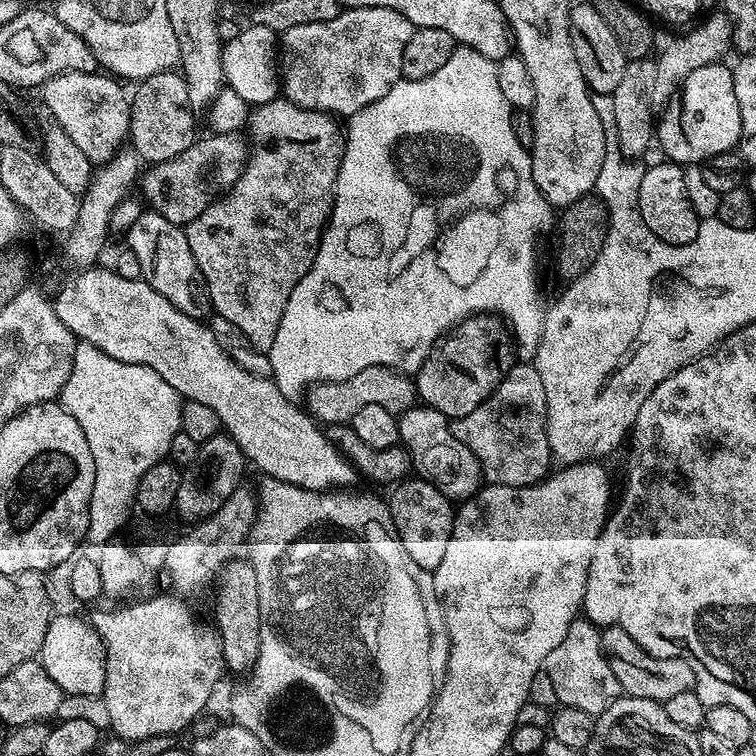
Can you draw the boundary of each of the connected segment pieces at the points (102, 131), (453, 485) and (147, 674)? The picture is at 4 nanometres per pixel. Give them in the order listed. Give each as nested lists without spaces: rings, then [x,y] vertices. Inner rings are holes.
[[[99,71],[67,72],[47,80],[42,86],[44,104],[49,114],[56,119],[53,120],[55,127],[66,130],[66,134],[70,134],[70,139],[81,148],[86,158],[92,160],[93,165],[107,164],[125,147],[129,139],[132,106],[129,93],[124,93],[123,87],[125,85],[119,79]]]
[[[413,406],[399,413],[400,444],[412,460],[412,472],[430,482],[447,500],[463,502],[471,498],[482,487],[480,463],[474,454],[458,438],[454,438],[452,425],[447,416],[427,406]]]
[[[179,595],[156,596],[145,604],[134,604],[130,608],[124,608],[121,612],[96,612],[90,616],[90,623],[96,632],[104,640],[104,653],[106,654],[106,682],[104,683],[103,698],[106,702],[106,711],[110,713],[110,729],[117,737],[123,740],[140,740],[154,735],[180,734],[184,727],[203,710],[220,680],[220,675],[225,675],[224,655],[222,654],[222,642],[220,633],[211,623],[203,624],[192,613],[192,608]]]

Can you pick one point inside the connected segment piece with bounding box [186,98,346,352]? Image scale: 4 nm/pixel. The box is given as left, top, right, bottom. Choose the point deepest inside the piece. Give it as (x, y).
(255, 243)

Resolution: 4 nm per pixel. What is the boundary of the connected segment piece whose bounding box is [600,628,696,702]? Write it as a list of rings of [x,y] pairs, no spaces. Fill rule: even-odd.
[[[621,628],[603,629],[600,633],[600,642],[601,654],[605,656],[615,678],[618,678],[625,696],[663,702],[674,698],[674,694],[686,694],[696,687],[694,670],[690,670],[686,661],[678,658],[658,658],[654,654],[642,650],[642,646],[638,646],[638,642],[634,642],[634,638],[630,638],[630,634],[626,634],[626,630]]]

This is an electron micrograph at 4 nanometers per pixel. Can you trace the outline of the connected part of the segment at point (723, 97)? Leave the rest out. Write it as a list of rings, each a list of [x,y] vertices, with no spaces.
[[[724,62],[702,66],[686,78],[678,93],[678,99],[667,101],[664,117],[659,117],[654,128],[658,148],[665,152],[673,164],[703,165],[712,156],[731,152],[739,145],[742,130],[742,114],[738,110],[738,98],[734,98],[732,68]]]

